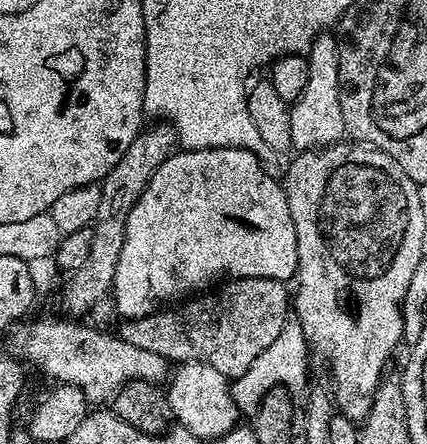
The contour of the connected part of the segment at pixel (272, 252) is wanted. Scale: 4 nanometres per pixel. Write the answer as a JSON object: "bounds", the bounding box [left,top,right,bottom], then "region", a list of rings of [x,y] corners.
{"bounds":[111,147,297,320],"region":[[[208,147],[198,151],[181,149],[174,154],[168,155],[163,161],[163,165],[159,165],[159,169],[155,169],[151,181],[147,181],[141,196],[135,201],[135,205],[127,217],[127,227],[123,233],[123,249],[120,250],[119,261],[115,265],[113,290],[111,292],[111,299],[115,304],[116,314],[122,320],[147,317],[152,315],[162,305],[169,305],[174,301],[184,300],[194,293],[204,292],[206,289],[230,279],[267,277],[268,279],[279,279],[282,281],[292,280],[297,273],[295,221],[291,221],[291,209],[287,205],[284,186],[278,180],[276,183],[273,178],[274,176],[265,170],[265,164],[262,163],[261,158],[242,147]]]}

